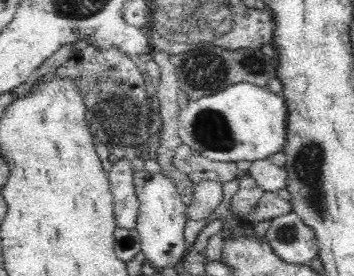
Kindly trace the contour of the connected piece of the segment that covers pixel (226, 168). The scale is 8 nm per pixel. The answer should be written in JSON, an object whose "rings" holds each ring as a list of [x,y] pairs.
{"rings":[[[183,143],[176,148],[172,165],[180,173],[187,175],[195,185],[203,180],[229,182],[237,179],[241,172],[234,162],[217,162],[205,158]]]}

